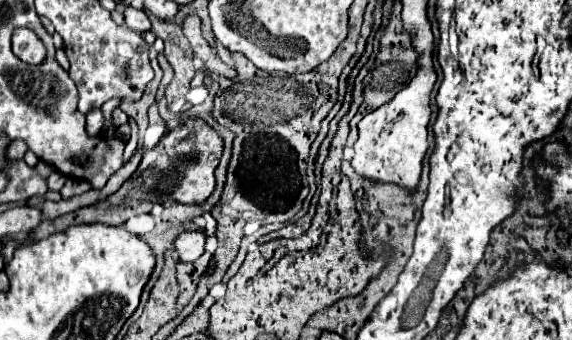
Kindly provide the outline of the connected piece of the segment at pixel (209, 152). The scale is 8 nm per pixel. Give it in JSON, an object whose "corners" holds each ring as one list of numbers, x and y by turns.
{"corners":[[188,117,182,125,170,129,158,145,154,145,150,151,144,153,142,163,138,167,138,171,110,197,106,197,104,201,90,205,90,207,82,207,74,213,56,217,52,219,44,219,40,223,40,227,36,227,26,243,34,243,40,241,52,233,58,231,66,231,66,227,72,225,82,225,82,223,106,223,106,225,124,225,130,217,140,215,140,213,150,213,154,207,154,201,174,201,174,203,184,203,184,205,202,205,214,191,216,187,216,167,220,163,224,151,224,141,220,137,220,133,216,133,216,129,212,129,204,119,200,117]]}

